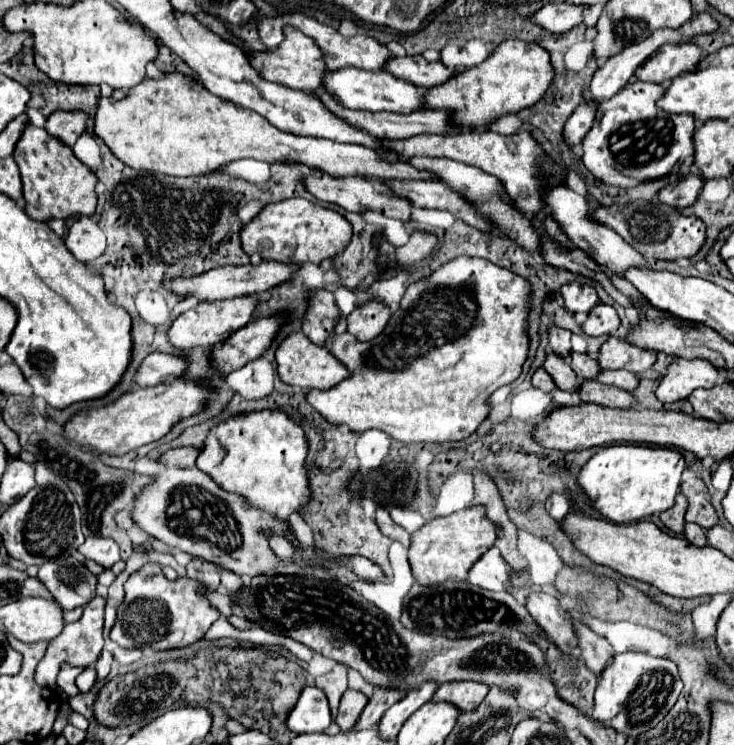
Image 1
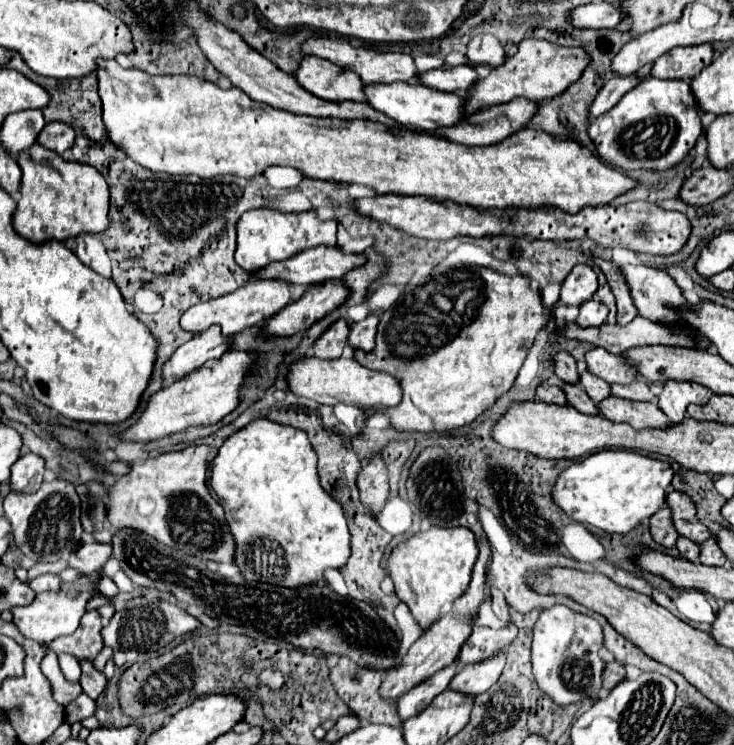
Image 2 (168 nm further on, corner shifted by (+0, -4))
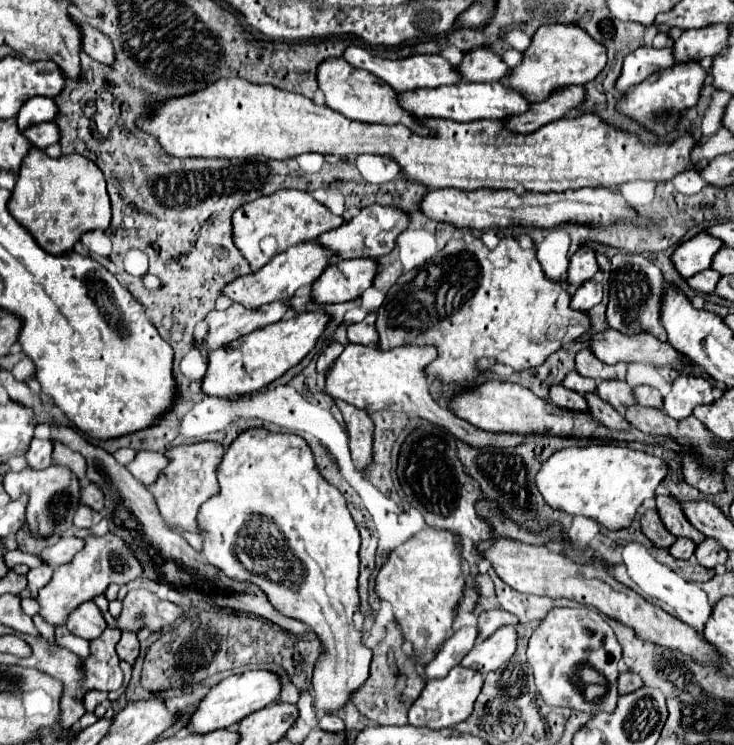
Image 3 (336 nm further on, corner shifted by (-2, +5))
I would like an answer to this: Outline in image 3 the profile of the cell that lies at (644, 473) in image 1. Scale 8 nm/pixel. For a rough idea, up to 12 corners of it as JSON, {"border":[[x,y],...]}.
{"border":[[618,445],[566,447],[538,471],[544,501],[606,529],[632,523],[666,477]]}

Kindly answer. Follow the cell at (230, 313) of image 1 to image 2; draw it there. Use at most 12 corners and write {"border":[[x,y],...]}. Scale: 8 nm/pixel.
{"border":[[280,278],[250,280],[188,308],[194,334],[220,324],[234,336],[290,304]]}

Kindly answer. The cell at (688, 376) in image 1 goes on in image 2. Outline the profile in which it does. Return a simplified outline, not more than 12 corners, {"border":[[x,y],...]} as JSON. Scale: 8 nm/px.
{"border":[[664,382],[658,406],[670,422],[712,392],[692,382]]}

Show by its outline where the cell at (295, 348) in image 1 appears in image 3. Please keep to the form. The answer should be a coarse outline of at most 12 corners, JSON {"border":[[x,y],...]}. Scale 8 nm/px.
{"border":[[348,343],[322,391],[366,411],[404,411],[472,447],[520,445],[428,393],[434,347]]}

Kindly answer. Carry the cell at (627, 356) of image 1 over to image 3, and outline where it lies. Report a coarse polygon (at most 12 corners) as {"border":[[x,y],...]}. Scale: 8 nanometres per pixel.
{"border":[[582,349],[576,371],[596,381],[626,379],[626,363],[606,365]]}

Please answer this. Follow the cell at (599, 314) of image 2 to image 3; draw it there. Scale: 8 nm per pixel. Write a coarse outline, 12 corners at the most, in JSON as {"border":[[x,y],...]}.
{"border":[[586,281],[572,297],[576,311],[590,311],[602,301],[602,285]]}

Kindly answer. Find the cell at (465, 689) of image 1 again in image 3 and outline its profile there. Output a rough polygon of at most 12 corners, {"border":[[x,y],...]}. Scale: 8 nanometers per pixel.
{"border":[[502,627],[462,659],[482,675],[516,651],[516,629]]}

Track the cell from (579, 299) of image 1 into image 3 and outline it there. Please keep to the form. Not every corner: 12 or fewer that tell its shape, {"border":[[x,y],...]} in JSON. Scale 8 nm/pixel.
{"border":[[578,249],[568,267],[568,285],[582,285],[598,273],[592,249]]}

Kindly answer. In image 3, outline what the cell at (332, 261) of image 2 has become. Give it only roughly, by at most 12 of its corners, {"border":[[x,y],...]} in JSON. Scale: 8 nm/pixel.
{"border":[[370,205],[316,243],[338,259],[378,259],[408,217]]}

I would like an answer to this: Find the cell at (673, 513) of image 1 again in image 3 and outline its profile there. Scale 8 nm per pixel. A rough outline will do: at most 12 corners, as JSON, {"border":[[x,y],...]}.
{"border":[[656,509],[642,515],[642,531],[656,547],[670,547],[666,531]]}

